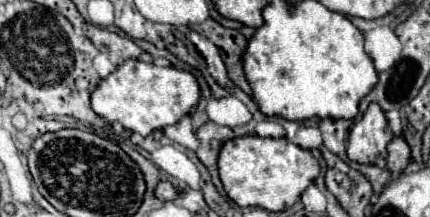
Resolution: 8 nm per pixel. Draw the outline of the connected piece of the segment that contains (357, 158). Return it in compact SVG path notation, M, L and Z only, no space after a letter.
M371 104L349 132L347 158L359 164L375 164L379 158L387 158L387 144L391 138L393 132L383 110L379 104Z

